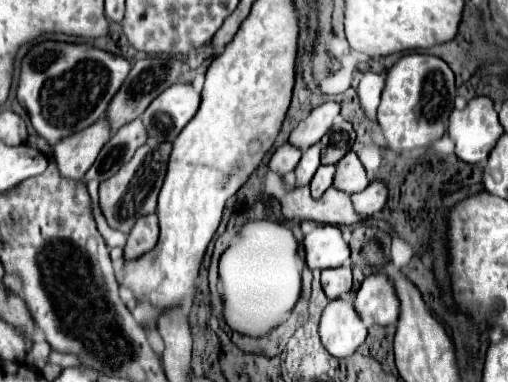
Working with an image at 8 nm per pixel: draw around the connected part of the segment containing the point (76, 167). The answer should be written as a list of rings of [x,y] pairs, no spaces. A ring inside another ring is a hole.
[[[102,118],[94,126],[82,130],[80,134],[72,134],[60,140],[54,148],[54,158],[62,178],[82,182],[84,174],[94,164],[98,152],[108,142],[108,138],[110,130]]]

